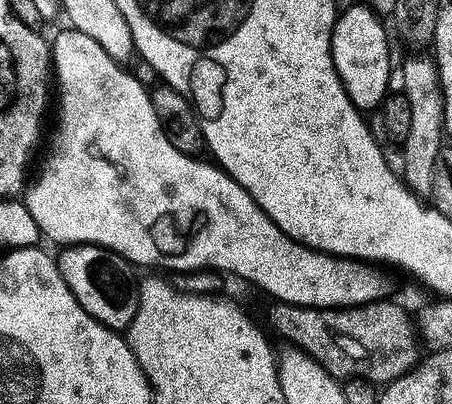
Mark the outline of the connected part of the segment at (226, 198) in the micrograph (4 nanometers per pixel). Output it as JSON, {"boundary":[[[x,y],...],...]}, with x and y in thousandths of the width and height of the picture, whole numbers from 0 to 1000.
{"boundary":[[[148,72],[126,92],[124,106],[113,109],[115,161],[119,168],[119,205],[133,215],[133,297],[124,304],[124,337],[115,344],[115,376],[88,423],[88,446],[73,450],[58,473],[58,505],[95,589],[115,601],[135,601],[135,614],[179,611],[181,606],[208,606],[232,611],[252,626],[281,641],[285,651],[310,661],[356,661],[363,671],[489,671],[496,681],[524,681],[549,700],[560,700],[575,720],[586,720],[611,750],[631,750],[644,760],[684,760],[686,765],[712,765],[715,770],[748,770],[763,760],[805,760],[814,750],[836,750],[861,738],[867,720],[867,700],[847,681],[843,663],[832,656],[799,651],[783,641],[752,641],[743,631],[726,631],[719,621],[699,621],[690,611],[668,606],[650,597],[584,525],[582,517],[535,468],[535,458],[520,453],[502,428],[487,421],[485,411],[467,401],[449,403],[449,391],[405,384],[367,349],[367,329],[358,329],[358,309],[350,300],[350,280],[341,280],[336,238],[330,218],[316,215],[296,188],[268,158],[257,156],[208,101],[208,92],[190,92],[190,82],[166,72]]]}

